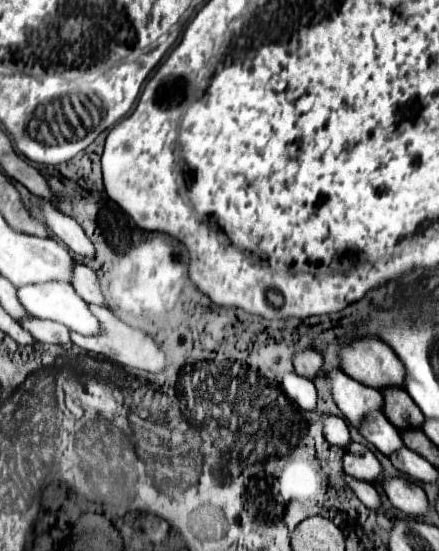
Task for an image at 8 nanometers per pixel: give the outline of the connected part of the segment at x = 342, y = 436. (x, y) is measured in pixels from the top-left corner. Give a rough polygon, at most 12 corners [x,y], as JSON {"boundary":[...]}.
{"boundary":[[324,416],[330,446],[346,450],[352,444],[348,426],[338,416]]}

